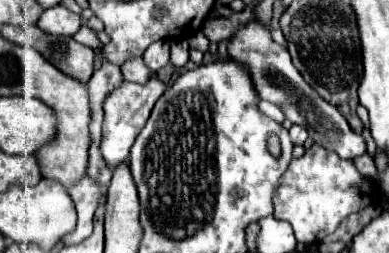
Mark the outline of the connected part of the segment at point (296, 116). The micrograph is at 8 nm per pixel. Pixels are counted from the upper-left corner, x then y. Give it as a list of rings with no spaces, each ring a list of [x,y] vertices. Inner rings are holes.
[[[252,20],[240,26],[228,40],[228,54],[230,58],[234,58],[236,62],[244,64],[250,70],[254,88],[260,94],[260,98],[278,104],[280,110],[284,110],[286,118],[292,120],[292,124],[300,124],[308,128],[314,142],[322,144],[330,152],[336,152],[340,158],[348,158],[348,160],[366,154],[364,138],[360,134],[354,134],[346,118],[332,104],[322,100],[316,94],[316,90],[308,86],[308,82],[302,78],[302,74],[292,64],[288,50],[272,40],[270,30],[262,22]]]

